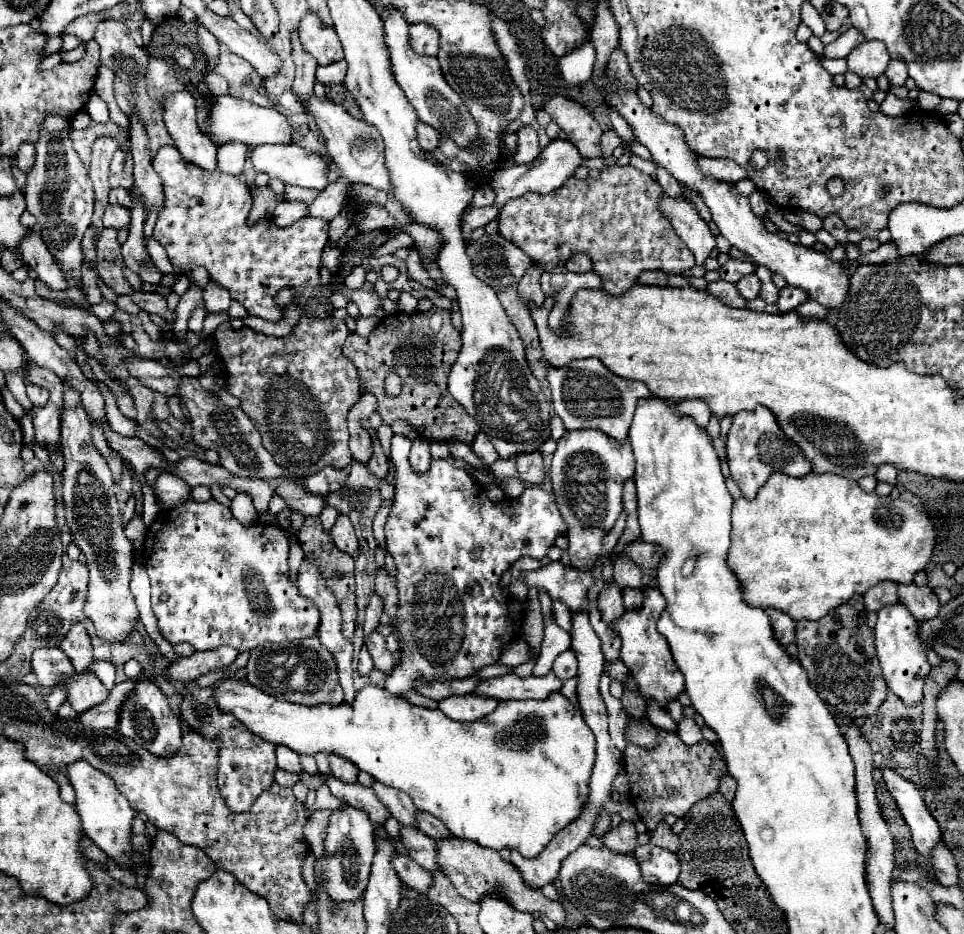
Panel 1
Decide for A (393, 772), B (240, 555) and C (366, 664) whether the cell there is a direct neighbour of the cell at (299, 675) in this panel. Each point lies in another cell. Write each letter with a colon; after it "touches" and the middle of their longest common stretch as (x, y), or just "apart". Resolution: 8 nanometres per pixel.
A: touches (289, 700)
B: touches (280, 643)
C: apart

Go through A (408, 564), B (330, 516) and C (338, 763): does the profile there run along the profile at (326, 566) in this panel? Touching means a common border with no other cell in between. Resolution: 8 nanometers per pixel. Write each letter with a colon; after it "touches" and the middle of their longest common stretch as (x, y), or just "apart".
A: apart
B: touches (321, 525)
C: apart

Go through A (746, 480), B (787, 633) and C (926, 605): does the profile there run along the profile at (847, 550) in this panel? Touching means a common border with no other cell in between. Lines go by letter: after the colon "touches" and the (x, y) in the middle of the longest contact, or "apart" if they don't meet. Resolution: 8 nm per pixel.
A: touches (769, 477)
B: touches (783, 612)
C: touches (904, 583)

